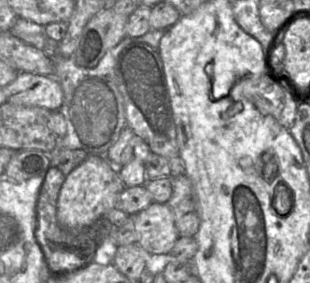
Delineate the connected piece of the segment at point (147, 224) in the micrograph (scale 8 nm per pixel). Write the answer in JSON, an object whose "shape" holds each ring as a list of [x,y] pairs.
{"shape":[[[152,202],[137,214],[138,246],[150,255],[166,256],[179,238],[174,216],[167,204]]]}

